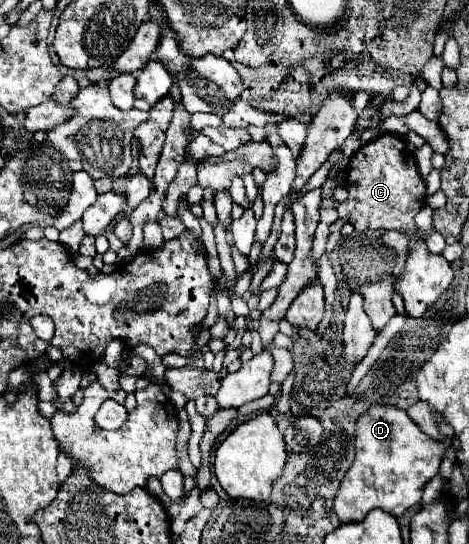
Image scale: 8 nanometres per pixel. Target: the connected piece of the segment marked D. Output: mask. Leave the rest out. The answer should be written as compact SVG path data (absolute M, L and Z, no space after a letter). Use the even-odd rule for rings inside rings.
M370 407L356 421L356 455L334 499L338 519L342 523L362 521L372 509L382 509L394 517L406 513L406 509L420 503L424 483L438 473L446 447L446 443L422 435L400 407Z

